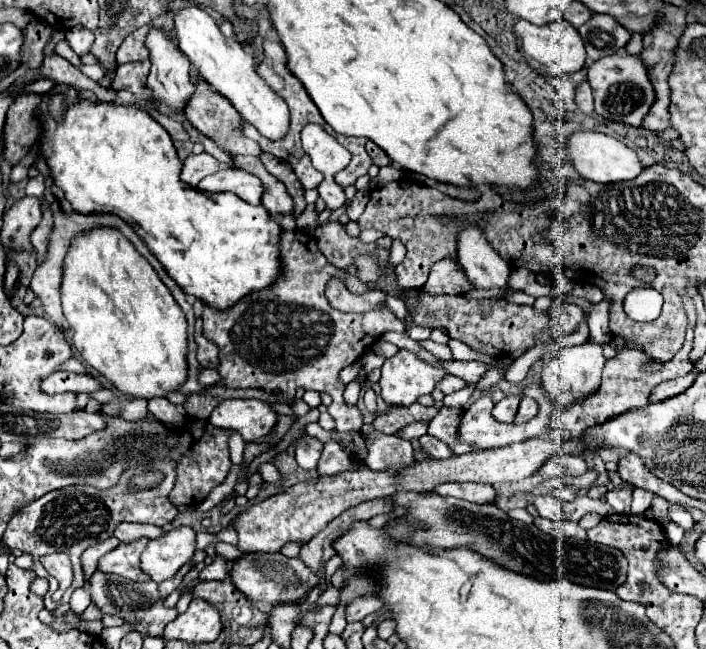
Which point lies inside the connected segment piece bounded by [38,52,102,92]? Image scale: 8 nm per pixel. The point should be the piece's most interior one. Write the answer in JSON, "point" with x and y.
{"point":[54,67]}

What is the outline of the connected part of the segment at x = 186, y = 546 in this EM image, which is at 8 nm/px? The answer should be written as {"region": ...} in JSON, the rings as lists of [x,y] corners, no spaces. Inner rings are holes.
{"region":[[[178,526],[148,542],[142,552],[142,570],[160,584],[174,576],[180,566],[192,560],[196,552],[196,532],[190,526]]]}

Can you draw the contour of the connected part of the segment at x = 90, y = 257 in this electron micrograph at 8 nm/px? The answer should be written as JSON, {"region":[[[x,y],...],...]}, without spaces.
{"region":[[[100,226],[74,234],[62,262],[60,294],[76,350],[82,354],[86,364],[106,376],[118,390],[150,400],[154,396],[164,396],[168,390],[176,390],[186,380],[188,340],[184,312],[150,262],[118,228]]]}

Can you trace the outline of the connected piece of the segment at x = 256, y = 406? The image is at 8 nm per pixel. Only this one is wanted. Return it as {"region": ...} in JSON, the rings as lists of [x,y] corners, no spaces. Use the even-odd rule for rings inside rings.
{"region":[[[222,400],[214,408],[214,414],[210,414],[208,422],[236,430],[246,442],[252,442],[272,430],[276,424],[276,412],[262,400]]]}

